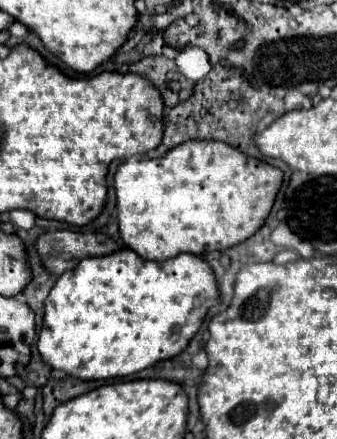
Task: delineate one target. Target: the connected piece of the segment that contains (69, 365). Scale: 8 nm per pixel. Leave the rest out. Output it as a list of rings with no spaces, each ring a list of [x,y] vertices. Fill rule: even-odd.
[[[124,247],[124,249],[118,249],[110,255],[104,255],[104,257],[88,257],[84,261],[80,261],[80,265],[76,265],[76,269],[60,275],[60,279],[56,281],[54,289],[50,291],[48,299],[46,299],[46,315],[44,315],[44,323],[42,323],[42,329],[40,329],[40,335],[38,335],[38,351],[44,359],[44,363],[48,363],[52,369],[60,369],[64,371],[66,375],[70,377],[78,377],[78,379],[112,379],[112,377],[126,377],[130,373],[136,373],[136,371],[142,371],[158,361],[164,361],[164,359],[170,359],[178,353],[182,353],[186,349],[186,345],[190,343],[190,339],[196,335],[196,331],[200,329],[208,309],[212,305],[216,305],[220,301],[220,293],[218,293],[218,281],[216,281],[216,275],[212,271],[212,267],[198,255],[178,255],[174,259],[168,259],[168,261],[148,261],[148,259],[142,259],[138,253],[134,253],[132,249]]]

